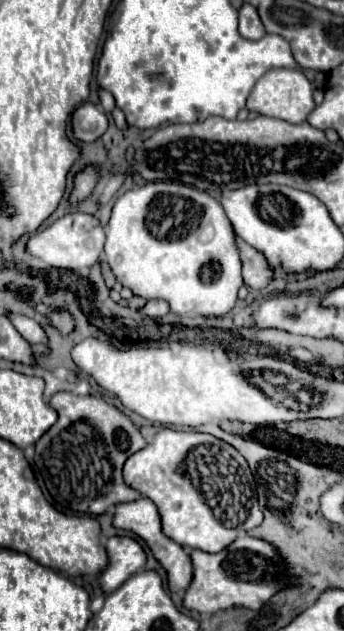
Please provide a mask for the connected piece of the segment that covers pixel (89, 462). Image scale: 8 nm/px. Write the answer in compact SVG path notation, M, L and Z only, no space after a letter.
M56 393L50 407L58 411L58 421L36 443L34 465L42 473L52 499L86 515L102 515L110 505L138 501L142 495L124 483L122 467L130 455L146 447L140 429L102 397Z

